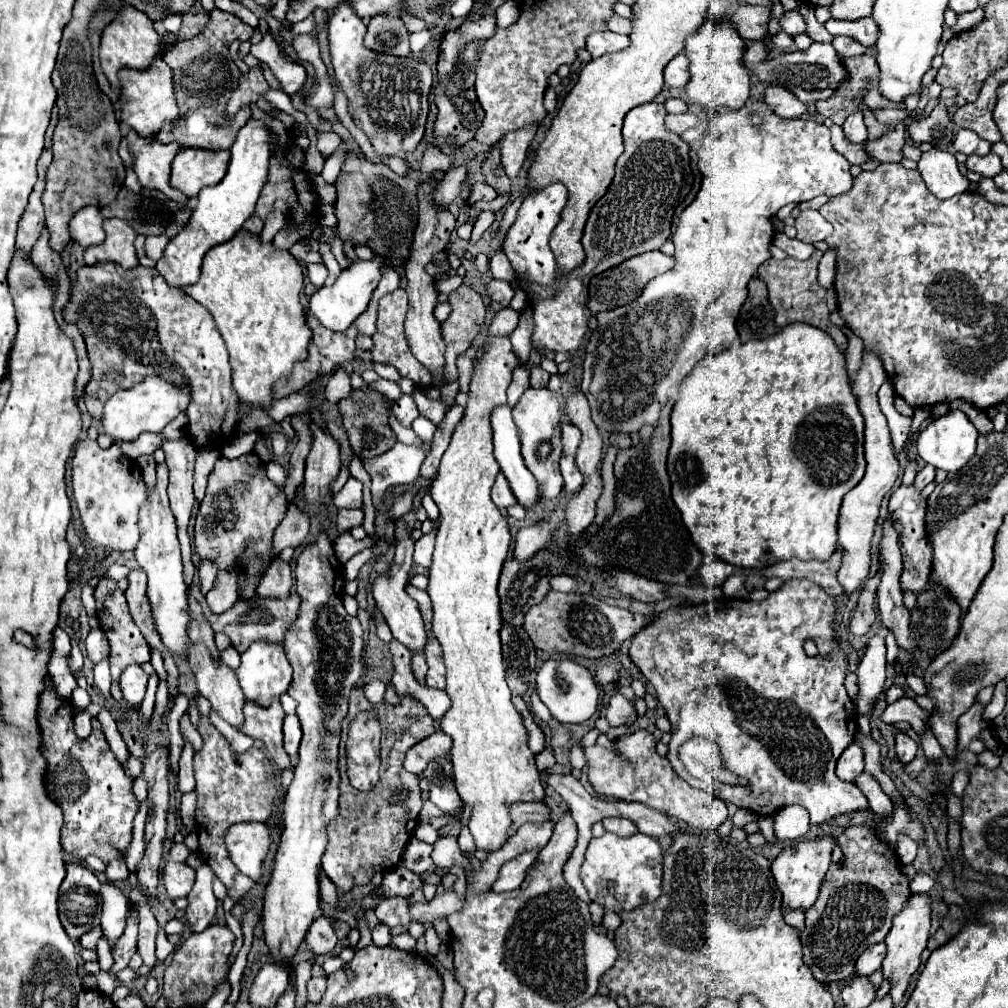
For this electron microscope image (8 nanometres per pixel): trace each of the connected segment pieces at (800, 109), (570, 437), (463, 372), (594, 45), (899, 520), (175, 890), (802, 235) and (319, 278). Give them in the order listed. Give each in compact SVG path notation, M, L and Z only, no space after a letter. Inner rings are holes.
M768 86L764 92L764 102L782 118L800 118L806 112L806 104L802 104L790 90L782 86Z
M562 422L562 444L564 444L564 454L576 454L576 448L580 444L580 430L572 426L570 422Z
M460 354L456 360L458 366L458 384L460 384L460 392L468 392L468 384L470 384L470 372L472 372L472 360L466 354Z
M610 30L590 34L588 42L586 42L586 50L592 54L592 58L614 54L614 52L620 52L620 50L624 50L628 46L630 46L628 36L622 36L622 34L610 32Z
M898 486L892 490L890 502L888 502L888 512L894 518L894 526L900 534L900 546L902 546L902 556L904 556L904 572L902 572L902 588L908 588L912 592L924 590L930 568L932 568L932 544L926 538L926 498L916 490L914 486Z
M168 860L164 866L164 882L166 882L168 896L172 900L176 900L180 896L186 896L192 890L192 886L196 882L196 872L186 864Z
M802 210L796 218L796 230L798 230L796 236L798 240L814 244L826 240L834 228L818 210Z
M310 264L308 266L308 280L310 280L310 284L314 284L316 288L322 288L322 284L324 284L324 280L326 280L326 268L324 266L320 266L320 264Z

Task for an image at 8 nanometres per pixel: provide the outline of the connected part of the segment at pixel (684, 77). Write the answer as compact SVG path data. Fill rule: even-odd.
M678 54L674 56L668 66L664 68L664 80L670 88L676 88L676 90L682 90L686 84L688 84L688 78L690 78L690 72L688 72L688 60L684 54Z

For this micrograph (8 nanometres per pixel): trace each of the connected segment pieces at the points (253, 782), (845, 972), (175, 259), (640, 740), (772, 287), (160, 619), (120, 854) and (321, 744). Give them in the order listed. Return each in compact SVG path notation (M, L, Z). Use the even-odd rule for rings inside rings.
M200 716L196 730L202 734L204 740L202 748L194 752L194 776L196 776L196 796L198 796L196 822L198 822L200 856L208 866L212 866L214 874L224 882L226 888L232 886L228 888L228 896L232 900L238 900L254 888L254 882L244 874L236 874L238 870L234 862L228 858L224 846L224 834L228 826L236 822L266 822L270 818L274 798L278 792L276 774L272 762L266 758L262 750L248 748L242 754L234 752L228 740L208 722L206 716Z
M868 824L848 826L838 836L838 846L844 852L844 860L830 864L830 868L822 880L818 900L814 902L812 908L804 910L806 928L800 934L804 964L812 970L814 978L822 984L848 980L854 974L856 958L868 946L872 946L876 942L884 942L886 934L890 932L892 918L896 916L896 912L900 912L904 908L904 902L908 900L908 894L910 894L910 882L904 876L904 866L902 866L896 850L880 840L874 826L868 826Z
M254 116L246 126L240 128L234 146L230 148L232 158L224 180L218 182L216 186L206 186L200 190L188 226L184 226L184 230L180 230L180 234L176 234L176 238L168 242L162 258L156 264L156 270L162 274L168 286L186 288L190 284L196 284L200 278L200 266L204 254L212 246L230 240L254 214L256 200L268 180L272 142L274 142L274 132Z
M634 730L632 734L616 740L618 754L606 750L598 744L584 748L588 760L588 778L592 786L606 796L626 800L626 802L640 802L654 810L660 810L690 830L718 830L718 826L728 818L726 804L712 796L706 790L692 788L686 780L682 780L670 766L670 762L656 754L656 742L648 730Z
M818 250L808 260L802 260L802 262L794 260L794 258L786 258L786 260L770 258L768 262L764 262L764 266L760 266L758 278L764 280L768 286L768 300L776 312L776 326L778 328L784 328L794 322L804 322L804 324L816 326L816 328L828 332L832 336L832 340L838 344L838 348L844 352L848 346L848 338L844 336L844 332L840 328L836 328L836 326L832 326L832 322L828 322L826 288L822 288L816 278L820 258L822 258L822 252L818 252Z
M166 464L156 466L156 486L148 492L148 500L140 508L140 542L136 546L136 560L140 568L148 574L148 598L152 602L152 614L156 622L156 630L168 650L186 656L188 648L188 614L186 614L186 586L182 574L182 558L180 544L176 536L176 520L172 518L172 510L168 504L168 468Z
M48 678L46 690L40 696L38 722L44 742L42 754L48 760L46 790L50 798L54 798L64 810L64 850L76 860L96 856L108 864L114 858L124 858L128 842L132 838L132 820L138 812L138 804L132 794L132 780L124 774L122 764L110 752L98 718L92 718L94 730L90 738L76 738L72 728L72 706L68 700L56 696Z
M326 532L318 534L296 558L296 590L302 598L298 618L284 636L284 652L294 668L288 694L298 702L298 718L302 724L300 760L294 768L294 780L282 804L284 830L270 884L264 894L264 940L274 962L288 970L294 984L290 958L302 944L314 914L318 910L318 870L328 838L326 824L336 818L338 810L338 744L340 722L348 712L350 690L362 674L362 626L342 606L344 568L334 554L334 544Z

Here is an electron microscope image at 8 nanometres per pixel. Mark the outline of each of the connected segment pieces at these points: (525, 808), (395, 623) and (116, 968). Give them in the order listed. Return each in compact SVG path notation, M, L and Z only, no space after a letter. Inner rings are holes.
M516 802L510 806L512 824L508 828L508 836L516 834L516 830L526 822L542 822L552 818L550 808L544 802Z
M396 520L396 540L398 540L398 546L396 546L396 560L392 564L392 568L384 574L378 574L374 584L372 584L372 596L376 600L376 606L382 610L390 630L392 630L392 636L396 640L400 640L404 646L408 646L408 650L412 654L416 652L422 652L424 644L426 644L426 630L424 630L424 622L422 622L422 616L420 616L420 610L416 606L416 600L412 596L408 596L408 592L404 590L406 584L408 584L408 572L412 568L412 552L414 552L414 540L410 538L408 534L408 526L404 520Z
M134 908L134 910L130 910L130 914L126 918L124 934L116 940L116 948L112 950L114 964L110 968L110 974L116 974L128 966L130 956L136 952L136 940L138 940L138 912Z

